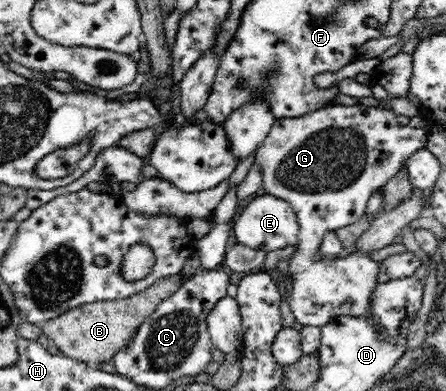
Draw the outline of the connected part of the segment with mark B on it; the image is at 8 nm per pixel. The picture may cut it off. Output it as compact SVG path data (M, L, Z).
M177 274L159 279L143 292L124 299L82 304L58 318L41 323L39 327L48 339L55 342L61 354L94 365L107 362L132 339L139 326L155 312L157 305L179 290L184 283L180 281L180 276L181 274Z

